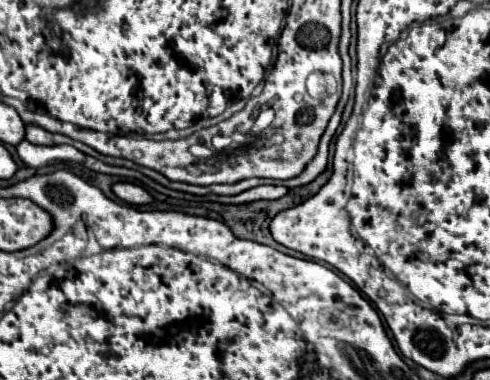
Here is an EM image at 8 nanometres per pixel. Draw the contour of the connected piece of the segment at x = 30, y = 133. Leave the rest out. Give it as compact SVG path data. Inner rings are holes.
M27 126L27 134L25 138L31 142L31 144L37 144L37 146L53 146L53 144L71 144L71 138L63 136L63 134L51 134L47 130L41 130L37 126Z

